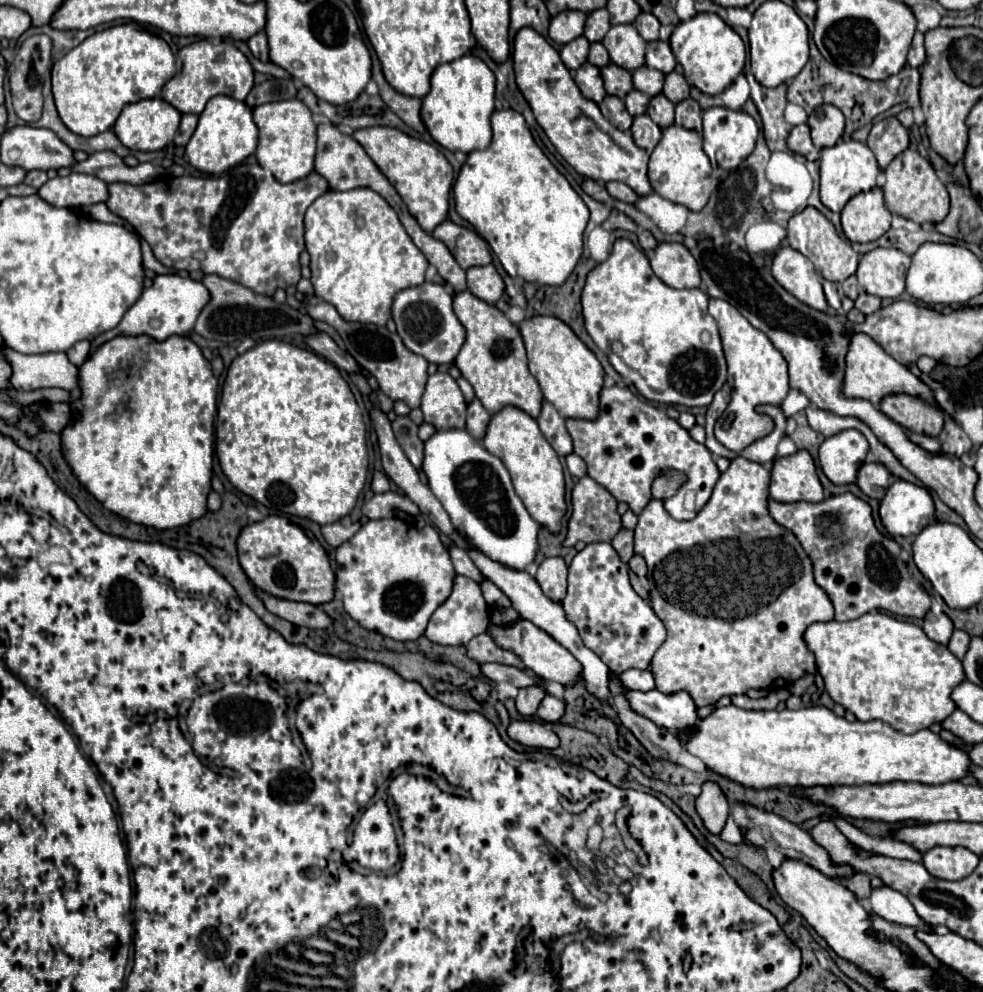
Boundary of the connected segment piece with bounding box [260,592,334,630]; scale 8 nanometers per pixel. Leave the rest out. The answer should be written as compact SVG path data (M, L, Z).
M260 592L260 598L264 600L266 608L296 624L296 626L306 626L306 628L312 628L312 630L324 630L324 628L332 628L334 622L332 618L318 606L312 606L312 604L304 604L304 602L290 602L290 600L276 600L274 596L268 596L266 592Z

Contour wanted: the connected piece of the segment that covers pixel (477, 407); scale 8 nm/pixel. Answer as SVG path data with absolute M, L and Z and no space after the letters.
M474 398L474 400L468 404L468 416L466 416L466 428L468 428L468 432L470 432L474 438L482 438L484 432L486 432L488 420L490 420L488 410L480 404L478 398Z

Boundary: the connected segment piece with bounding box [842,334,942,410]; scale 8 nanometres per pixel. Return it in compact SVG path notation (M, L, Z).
M856 334L852 336L852 344L848 350L846 358L846 378L844 378L844 388L842 388L846 398L860 398L868 400L874 406L880 406L882 398L888 394L908 394L924 400L926 404L940 408L940 404L934 398L934 392L930 386L926 386L918 376L914 376L906 366L896 362L892 356L888 356L870 336L866 334Z

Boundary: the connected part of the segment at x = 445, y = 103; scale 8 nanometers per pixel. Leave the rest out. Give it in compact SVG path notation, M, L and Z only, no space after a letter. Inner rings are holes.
M472 54L440 64L432 74L432 90L422 100L422 120L430 136L450 152L484 150L490 144L490 114L494 112L494 72Z

